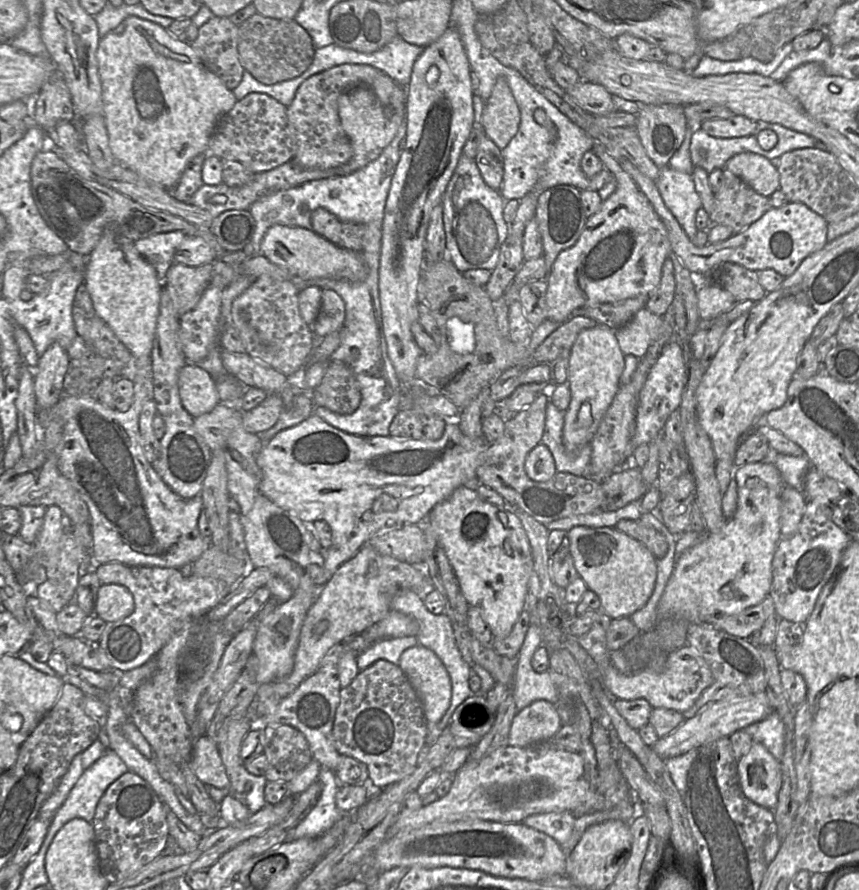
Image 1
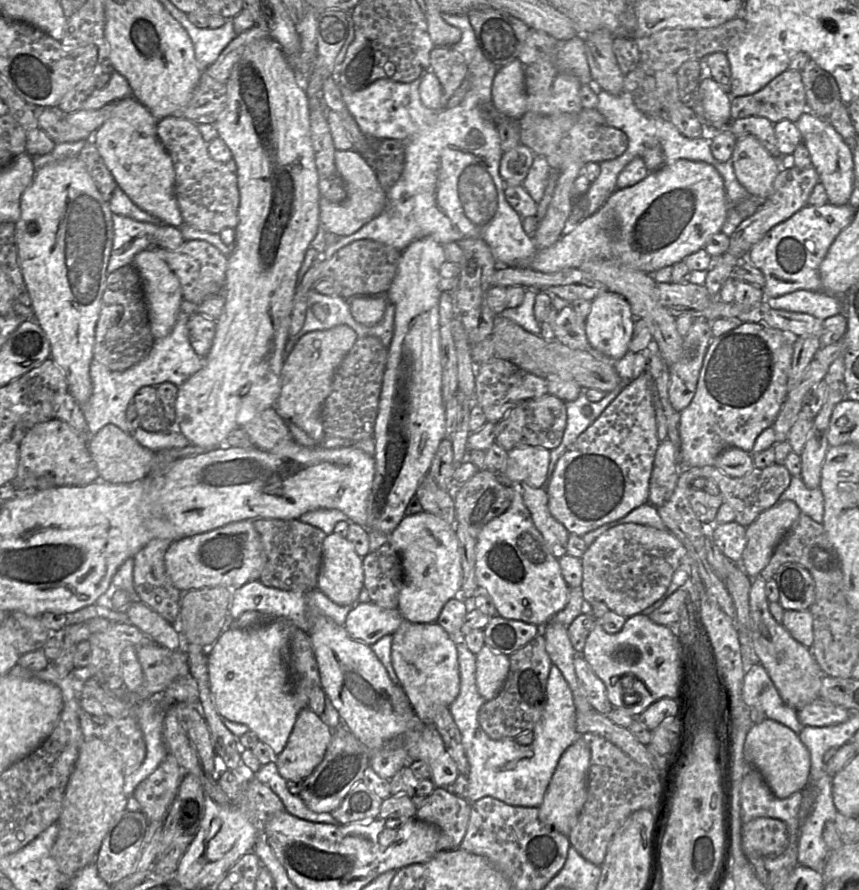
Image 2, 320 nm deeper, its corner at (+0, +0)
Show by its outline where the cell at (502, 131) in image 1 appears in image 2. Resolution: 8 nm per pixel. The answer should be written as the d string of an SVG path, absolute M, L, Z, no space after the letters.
M520 143L509 151L503 152L499 172L509 185L522 185L533 163L534 154L526 145Z

